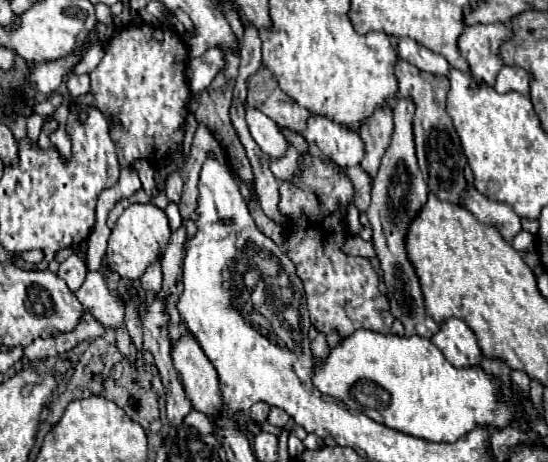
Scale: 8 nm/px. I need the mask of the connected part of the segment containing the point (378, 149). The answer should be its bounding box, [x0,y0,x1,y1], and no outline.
[359,107,393,179]

